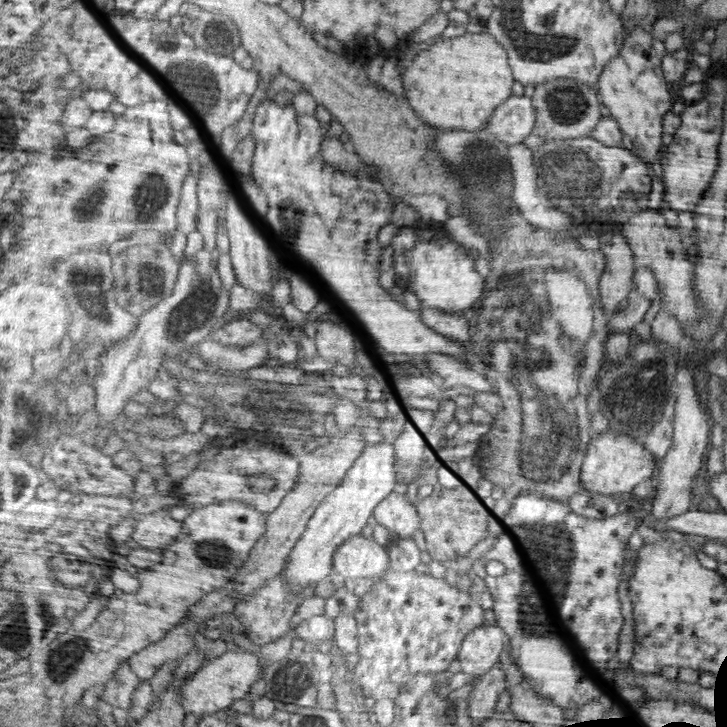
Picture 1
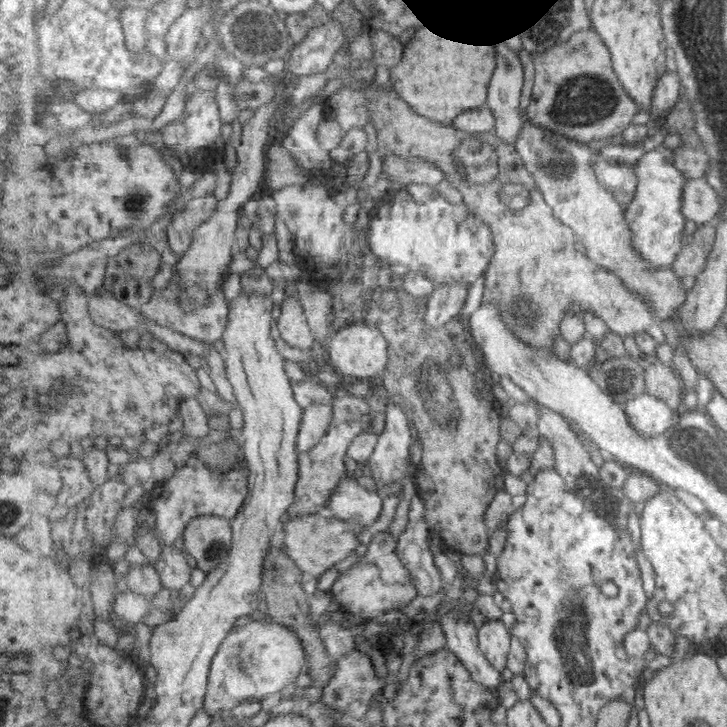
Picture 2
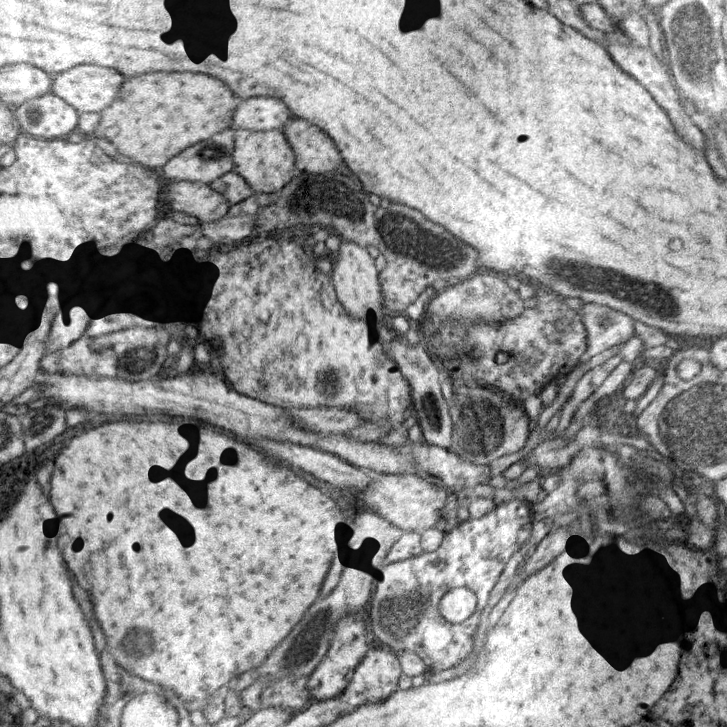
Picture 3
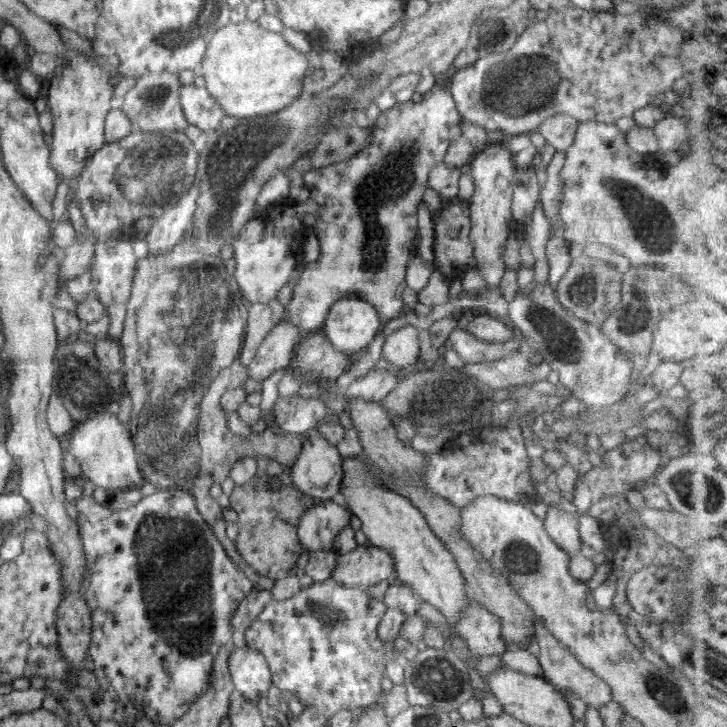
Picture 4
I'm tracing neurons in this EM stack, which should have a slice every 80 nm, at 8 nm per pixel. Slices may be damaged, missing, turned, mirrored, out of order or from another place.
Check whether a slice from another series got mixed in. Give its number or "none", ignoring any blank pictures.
3

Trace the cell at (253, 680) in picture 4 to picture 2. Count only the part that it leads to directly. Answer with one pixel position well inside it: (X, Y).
(495, 639)

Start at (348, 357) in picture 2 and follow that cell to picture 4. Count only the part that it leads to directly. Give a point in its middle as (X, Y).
(350, 324)

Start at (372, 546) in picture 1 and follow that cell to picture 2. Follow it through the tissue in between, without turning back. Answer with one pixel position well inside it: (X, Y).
(317, 543)

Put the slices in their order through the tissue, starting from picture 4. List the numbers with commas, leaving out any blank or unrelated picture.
4, 1, 2

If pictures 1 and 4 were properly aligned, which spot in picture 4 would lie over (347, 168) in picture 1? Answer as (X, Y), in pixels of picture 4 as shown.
(357, 149)

